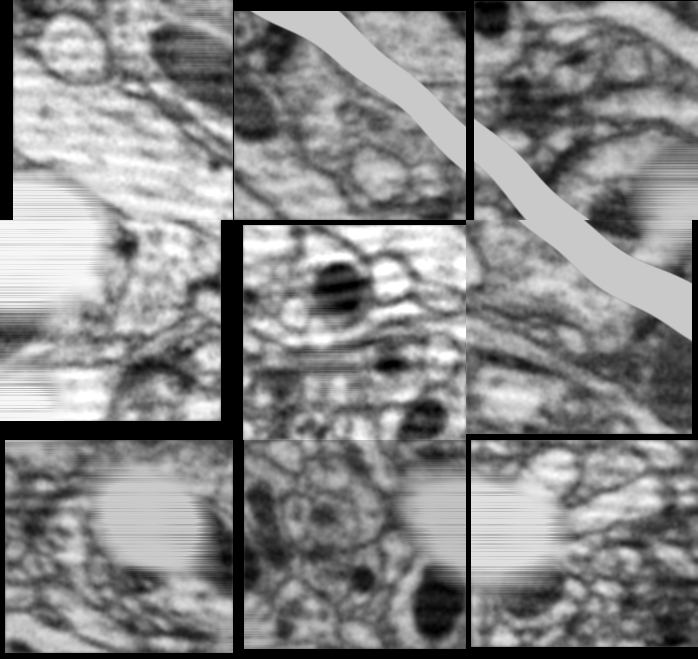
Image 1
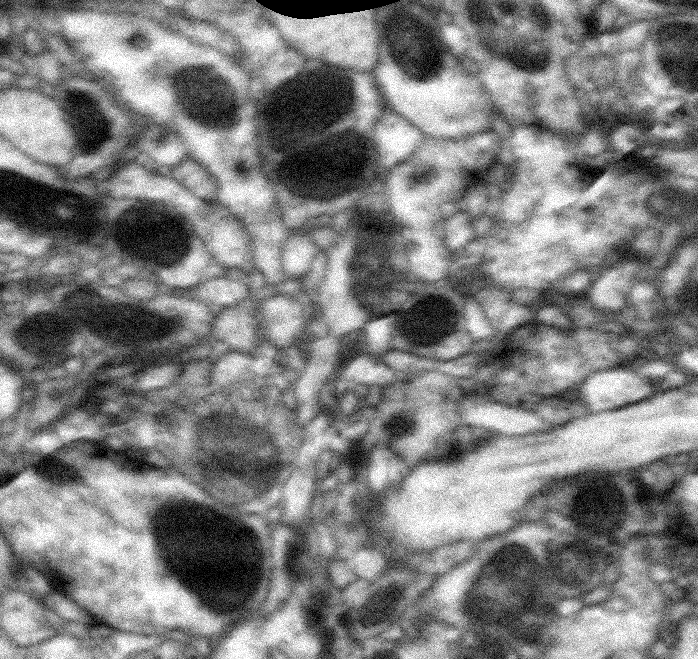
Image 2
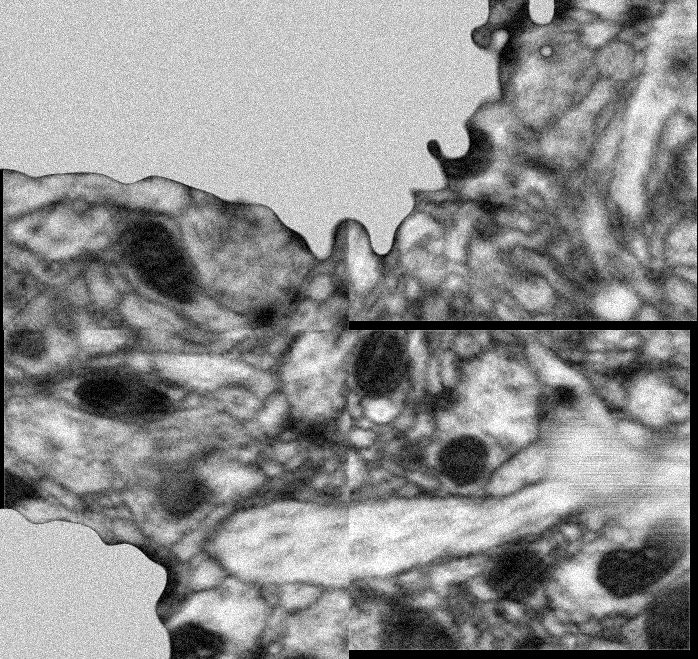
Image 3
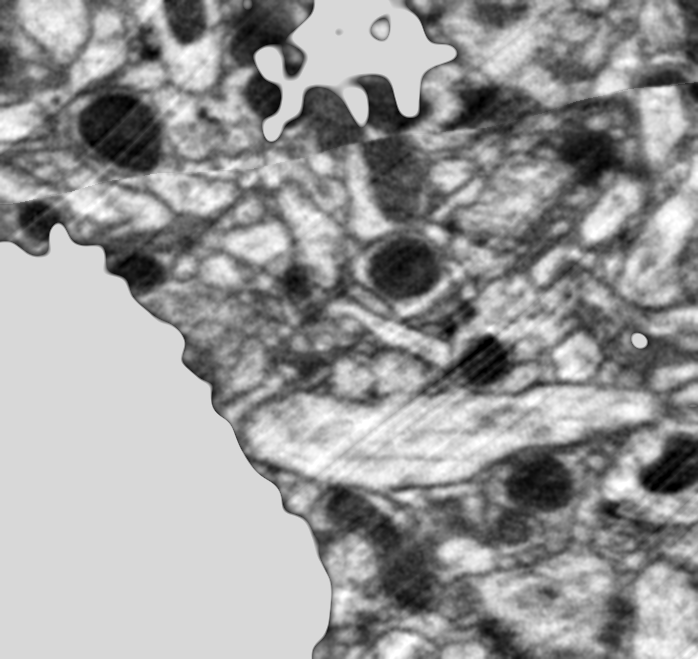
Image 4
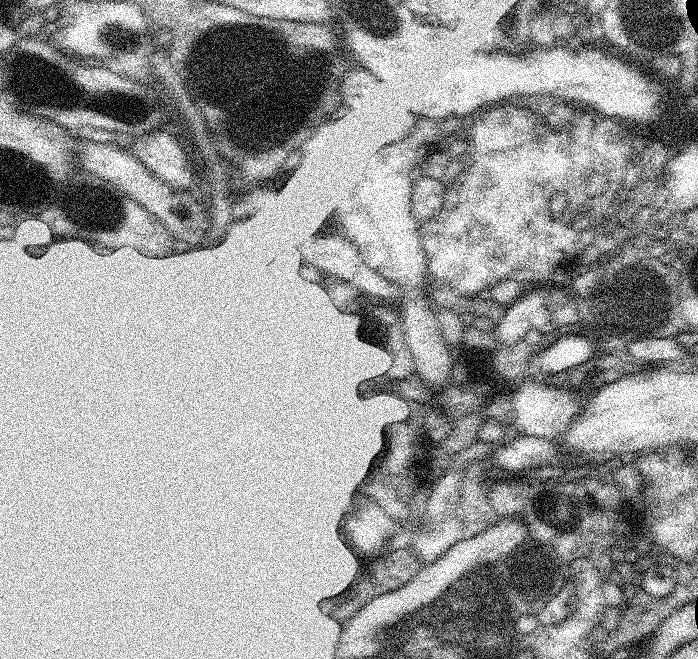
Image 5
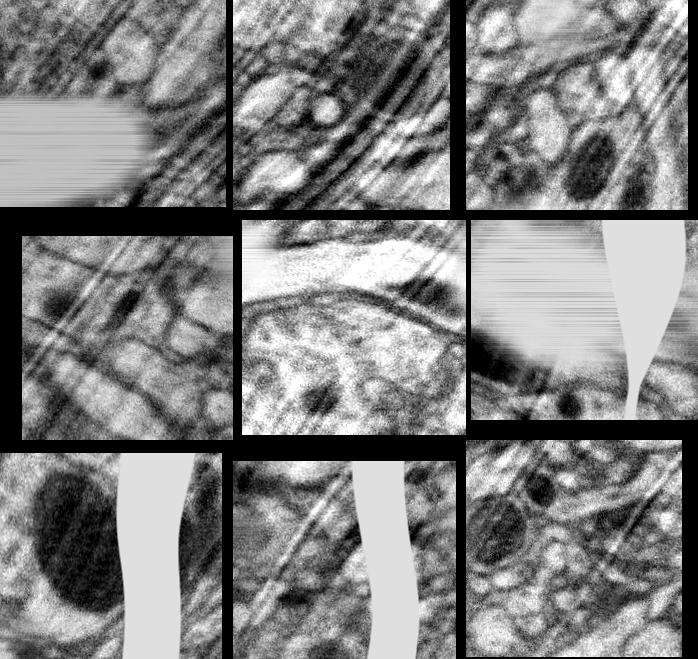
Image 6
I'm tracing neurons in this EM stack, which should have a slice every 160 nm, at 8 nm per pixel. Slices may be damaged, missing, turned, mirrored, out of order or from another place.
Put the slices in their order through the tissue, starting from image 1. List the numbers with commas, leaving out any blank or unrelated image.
1, 6, 5, 2, 4, 3

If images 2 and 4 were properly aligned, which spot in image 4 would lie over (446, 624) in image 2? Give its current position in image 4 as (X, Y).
(372, 553)

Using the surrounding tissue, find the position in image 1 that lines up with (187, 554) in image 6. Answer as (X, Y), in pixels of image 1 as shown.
(252, 560)

